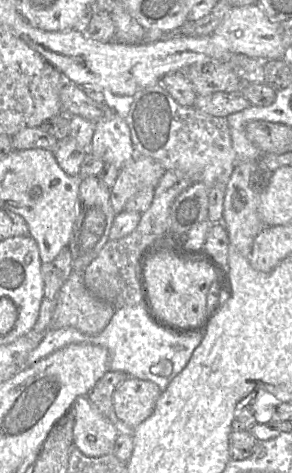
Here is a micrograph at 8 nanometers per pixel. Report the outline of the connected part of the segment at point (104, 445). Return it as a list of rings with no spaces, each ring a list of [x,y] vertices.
[[[79,396],[72,405],[75,422],[73,446],[87,457],[101,457],[112,453],[120,432],[92,405],[87,396]]]

